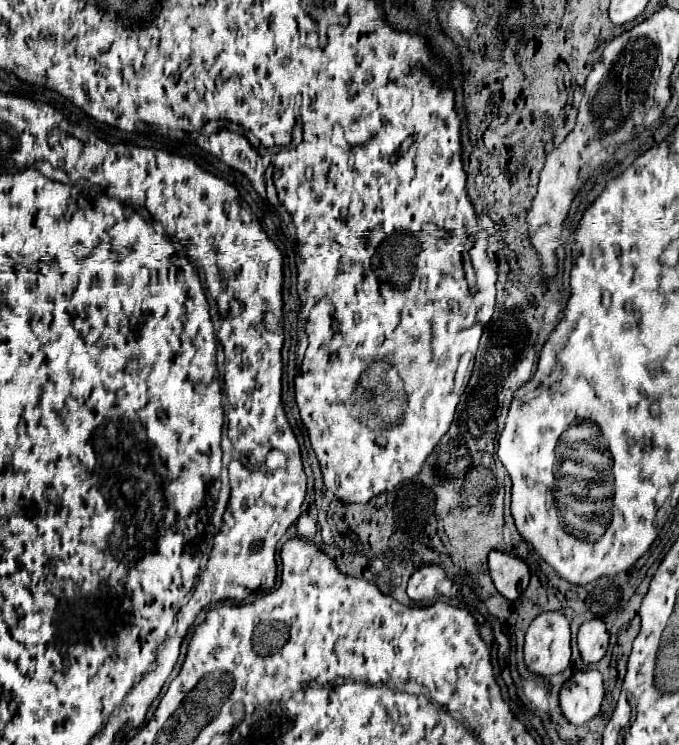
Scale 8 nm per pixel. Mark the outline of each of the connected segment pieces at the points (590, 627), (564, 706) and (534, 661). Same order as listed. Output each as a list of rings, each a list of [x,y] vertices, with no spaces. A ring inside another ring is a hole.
[[[591,619],[581,625],[577,633],[577,645],[581,653],[581,661],[585,665],[595,665],[607,651],[609,633],[601,619]]]
[[[579,671],[559,691],[559,711],[575,727],[599,713],[603,701],[603,677],[599,671]]]
[[[545,611],[533,619],[525,633],[523,661],[539,677],[553,677],[569,667],[571,631],[569,621],[557,611]]]

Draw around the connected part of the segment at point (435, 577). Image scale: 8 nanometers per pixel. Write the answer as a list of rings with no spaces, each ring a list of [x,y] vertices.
[[[421,567],[419,571],[415,571],[409,579],[407,585],[407,595],[411,601],[415,603],[427,603],[433,601],[435,597],[443,595],[443,597],[455,597],[455,599],[463,599],[463,593],[457,591],[457,587],[445,577],[441,567]]]

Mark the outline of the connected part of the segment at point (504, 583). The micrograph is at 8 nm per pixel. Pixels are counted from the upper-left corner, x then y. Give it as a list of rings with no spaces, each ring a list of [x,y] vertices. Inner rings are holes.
[[[491,551],[489,553],[489,577],[497,589],[497,593],[507,599],[507,601],[517,601],[519,587],[527,587],[529,583],[529,567],[509,555],[509,553],[501,553],[501,551]]]

